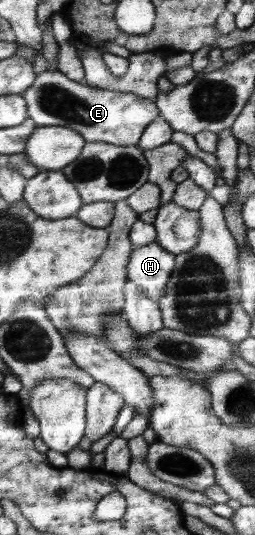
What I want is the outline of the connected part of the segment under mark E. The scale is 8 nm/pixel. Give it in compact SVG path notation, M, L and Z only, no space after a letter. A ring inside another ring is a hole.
M58 69L38 73L35 83L23 92L22 96L28 102L28 118L31 118L35 125L71 128L73 131L79 132L87 142L104 141L117 145L136 145L145 127L159 115L155 101L129 92L94 90L85 83L69 79Z

